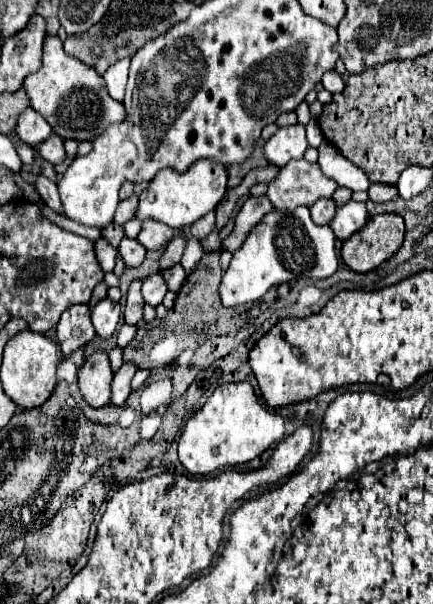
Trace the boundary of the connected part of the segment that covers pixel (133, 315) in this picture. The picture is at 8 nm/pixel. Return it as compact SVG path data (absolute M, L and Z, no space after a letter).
M134 280L128 288L126 294L126 308L124 308L124 320L126 324L138 324L142 320L144 312L144 298L142 298L142 282L144 280Z

